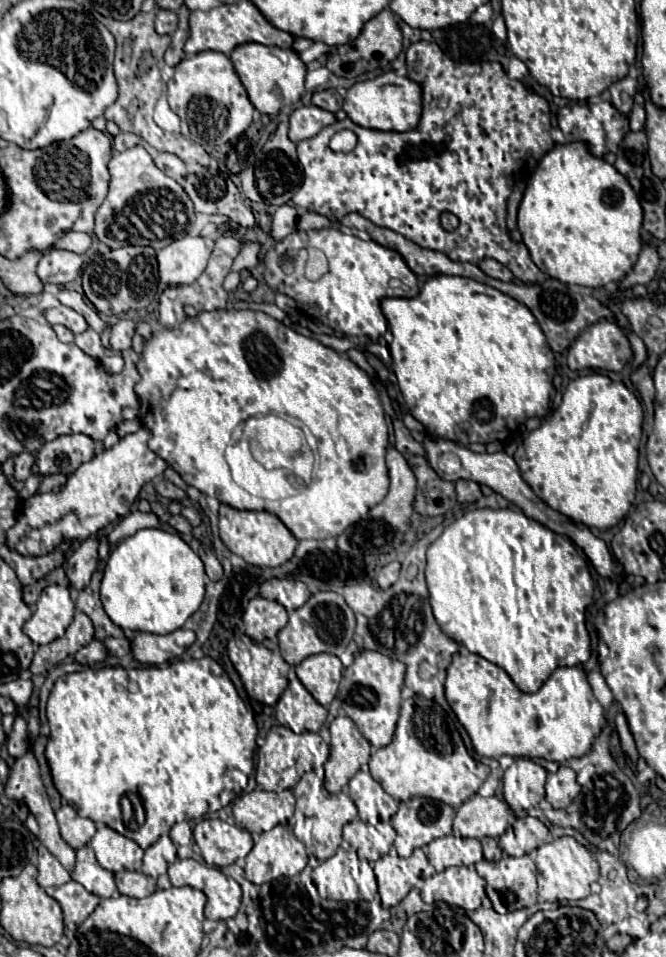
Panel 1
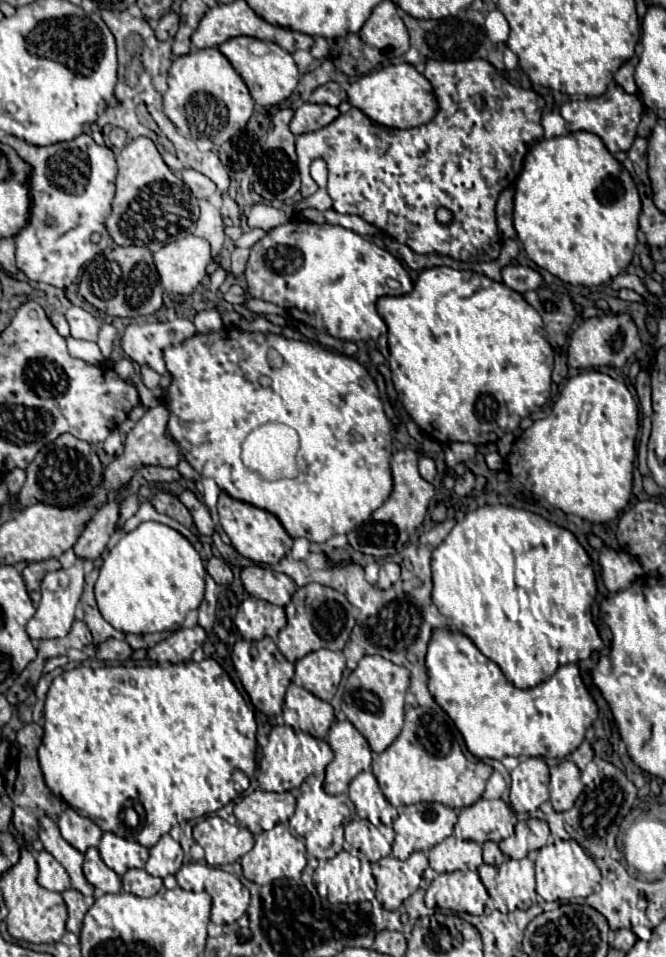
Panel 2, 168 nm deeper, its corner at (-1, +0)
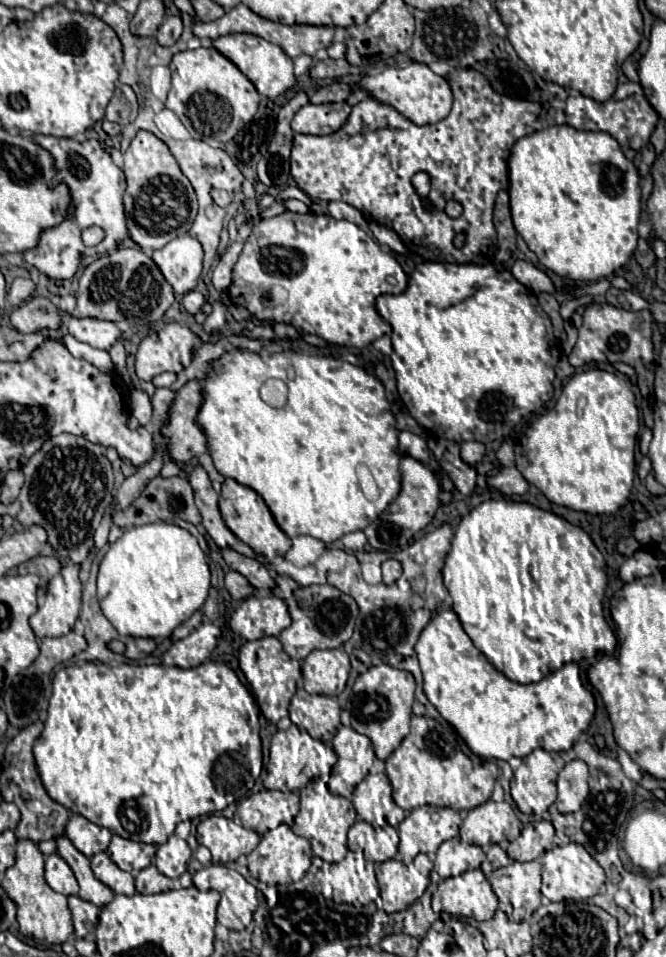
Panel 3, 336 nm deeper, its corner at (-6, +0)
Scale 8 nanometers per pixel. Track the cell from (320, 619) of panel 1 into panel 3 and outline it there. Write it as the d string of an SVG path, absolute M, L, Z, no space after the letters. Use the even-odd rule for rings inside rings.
M331 585L301 587L293 593L291 599L287 599L287 607L293 623L281 631L279 641L291 659L305 659L315 649L343 647L343 643L351 637L355 619L359 615L359 609L353 597L349 597L347 593L341 593Z

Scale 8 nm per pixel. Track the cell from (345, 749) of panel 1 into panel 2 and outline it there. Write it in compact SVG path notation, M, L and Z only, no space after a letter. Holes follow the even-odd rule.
M334 721L332 723L330 733L328 733L328 745L334 751L334 759L332 759L332 763L328 763L328 767L325 770L324 791L328 795L340 795L340 793L346 793L348 783L358 773L370 769L372 751L370 751L368 741L362 737L362 733L350 721Z

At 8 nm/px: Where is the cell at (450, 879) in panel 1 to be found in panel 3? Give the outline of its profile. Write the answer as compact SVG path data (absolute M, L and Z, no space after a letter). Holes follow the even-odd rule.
M479 869L445 879L439 883L437 893L443 901L443 911L451 915L487 921L497 911L497 895Z

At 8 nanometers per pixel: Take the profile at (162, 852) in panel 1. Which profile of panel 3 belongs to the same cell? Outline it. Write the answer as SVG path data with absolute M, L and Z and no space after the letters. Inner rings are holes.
M171 835L167 843L157 847L155 865L169 879L179 879L187 871L187 863L191 859L191 849L185 839Z

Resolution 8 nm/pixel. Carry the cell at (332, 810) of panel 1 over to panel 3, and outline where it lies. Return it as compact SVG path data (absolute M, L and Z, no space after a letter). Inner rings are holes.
M311 779L311 783L301 791L301 811L295 817L293 831L309 839L311 849L317 857L329 863L337 863L337 861L343 861L343 857L347 855L347 831L355 823L355 819L357 819L357 813L349 799L329 793L327 785L321 779Z

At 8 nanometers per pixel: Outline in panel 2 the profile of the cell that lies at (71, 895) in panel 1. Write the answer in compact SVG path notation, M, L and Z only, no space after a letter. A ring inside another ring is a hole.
M72 887L66 889L66 891L62 891L62 897L64 897L66 907L68 907L66 929L72 931L74 935L78 935L80 929L82 929L82 919L84 919L84 915L86 915L86 911L92 907L94 897L86 897L86 895L82 895L80 891L76 891L76 889L72 889Z

